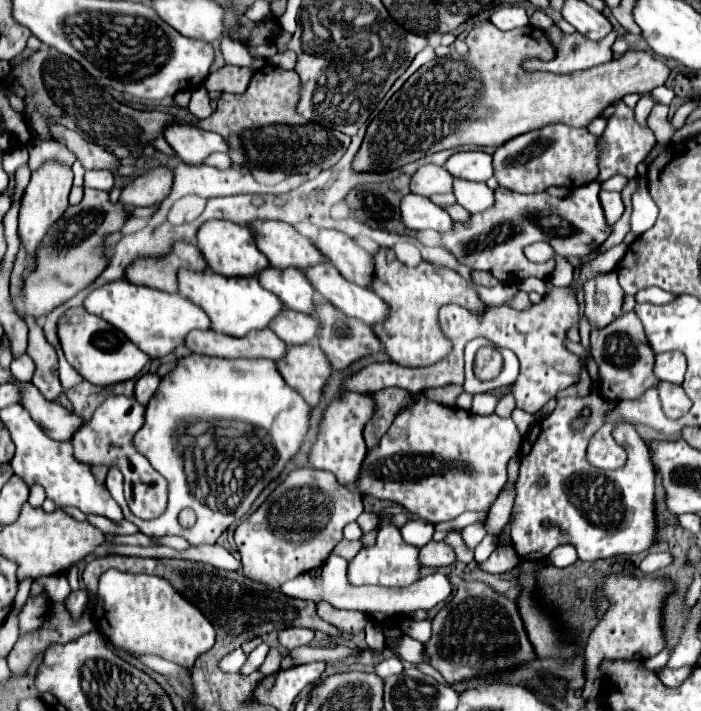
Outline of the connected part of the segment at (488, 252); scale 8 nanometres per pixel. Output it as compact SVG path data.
M591 182L573 190L571 198L553 198L547 192L519 194L499 186L491 208L471 214L467 222L453 222L453 228L441 234L441 242L461 264L473 270L487 270L501 282L519 284L529 276L545 280L553 272L555 260L535 264L523 254L523 248L533 242L547 242L563 258L583 258L599 248L611 234L599 202L599 190L601 186Z

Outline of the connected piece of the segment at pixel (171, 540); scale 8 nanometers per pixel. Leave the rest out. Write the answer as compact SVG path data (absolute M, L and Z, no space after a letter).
M151 536L151 540L153 540L155 544L165 544L165 546L177 548L177 550L185 550L185 548L189 548L189 546L187 546L187 542L185 542L181 536L161 536L161 538Z

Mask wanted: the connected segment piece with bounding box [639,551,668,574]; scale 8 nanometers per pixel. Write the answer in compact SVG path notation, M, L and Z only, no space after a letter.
M650 552L640 563L639 569L644 574L651 574L668 565L667 563L660 563L658 556L666 552Z

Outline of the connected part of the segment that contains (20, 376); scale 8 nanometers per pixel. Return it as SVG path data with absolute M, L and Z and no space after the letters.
M21 356L19 360L11 362L11 374L21 382L29 382L33 378L33 372L35 372L35 364L29 356Z

